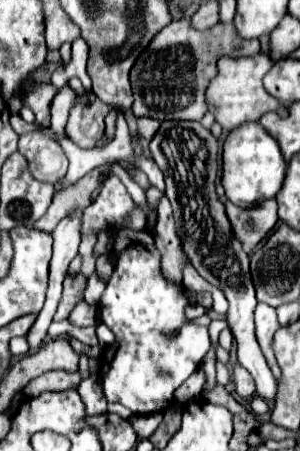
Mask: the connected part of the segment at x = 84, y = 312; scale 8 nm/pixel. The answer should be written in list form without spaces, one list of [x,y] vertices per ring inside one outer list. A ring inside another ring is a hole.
[[[80,301],[74,311],[70,313],[70,323],[76,327],[88,327],[88,325],[96,325],[98,321],[98,311],[94,311],[90,305],[86,305],[84,301]]]

